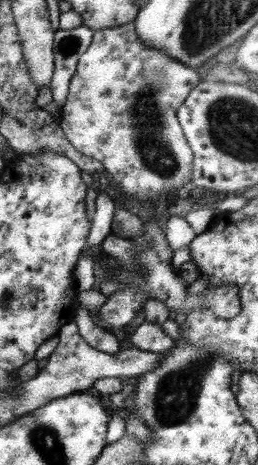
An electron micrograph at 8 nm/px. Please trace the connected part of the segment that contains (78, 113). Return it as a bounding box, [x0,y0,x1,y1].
[58,21,201,201]

